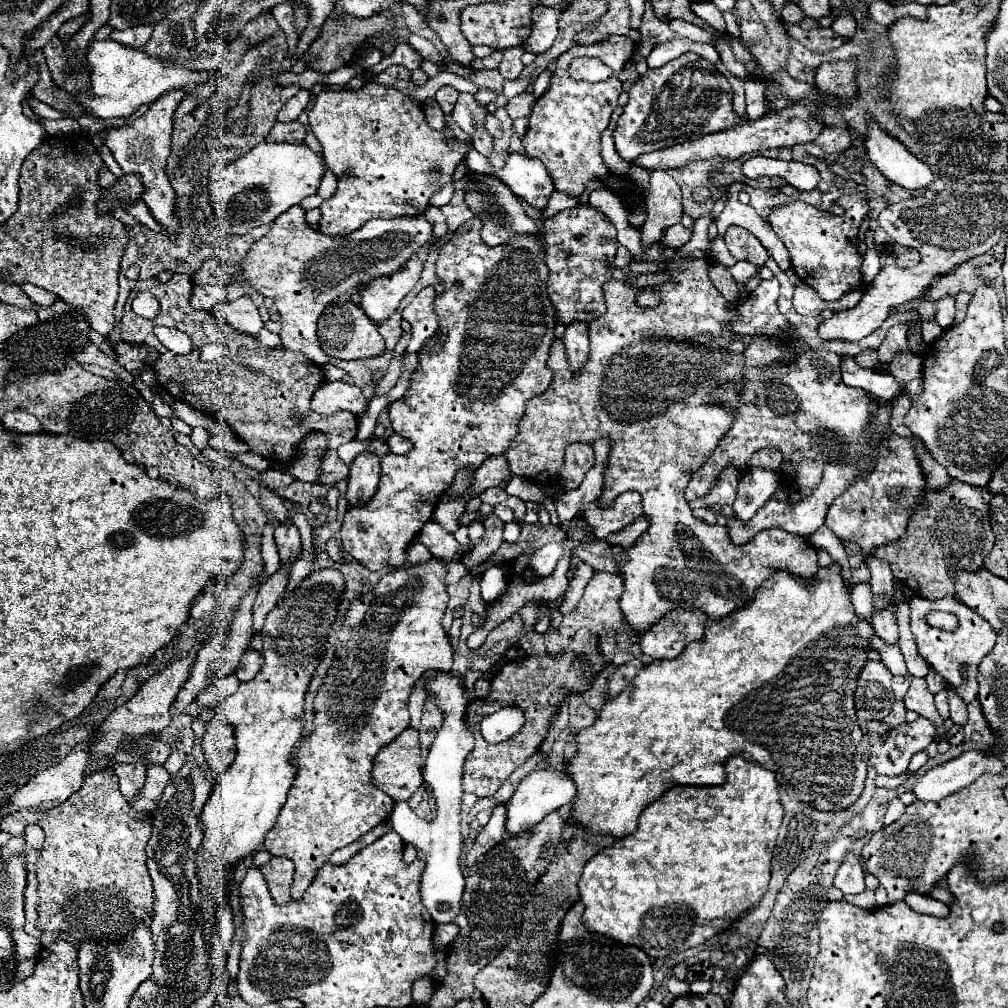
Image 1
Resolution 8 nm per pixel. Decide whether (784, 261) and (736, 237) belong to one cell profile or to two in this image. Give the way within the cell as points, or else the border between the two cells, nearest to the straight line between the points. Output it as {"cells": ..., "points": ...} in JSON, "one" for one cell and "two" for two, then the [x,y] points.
{"cells":"two","points":[[724,237],[729,226],[735,225],[744,228],[757,237],[757,240],[763,244],[770,257]]}

